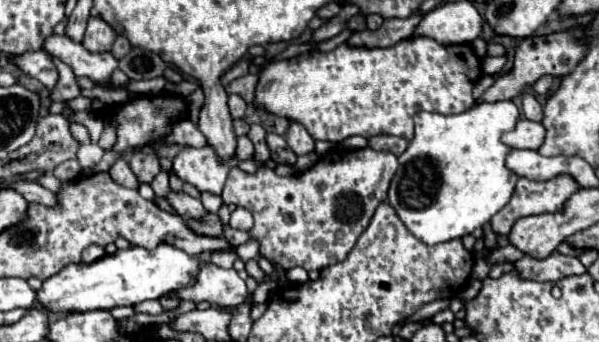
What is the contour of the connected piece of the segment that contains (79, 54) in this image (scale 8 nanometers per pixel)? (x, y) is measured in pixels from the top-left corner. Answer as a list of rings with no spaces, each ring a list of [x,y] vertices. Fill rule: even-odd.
[[[49,36],[45,40],[45,50],[65,62],[75,72],[75,76],[87,76],[97,84],[107,82],[117,70],[117,60],[109,52],[87,52],[83,44],[77,44],[67,36]]]

